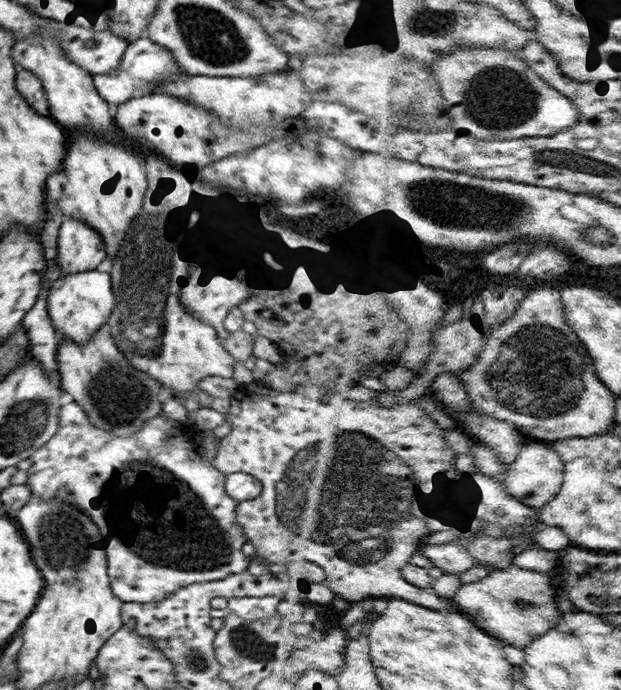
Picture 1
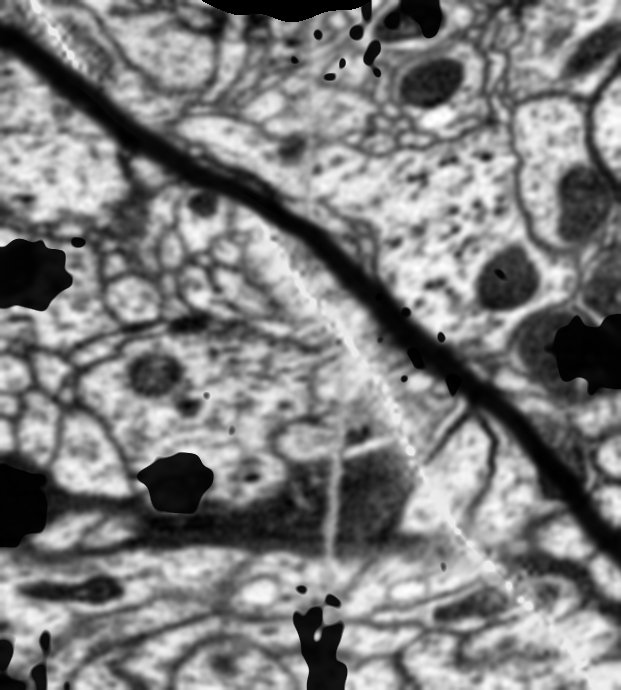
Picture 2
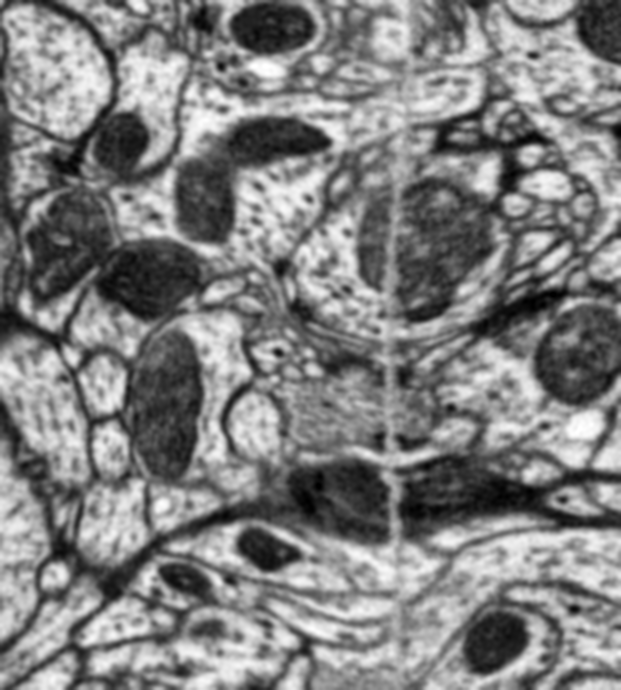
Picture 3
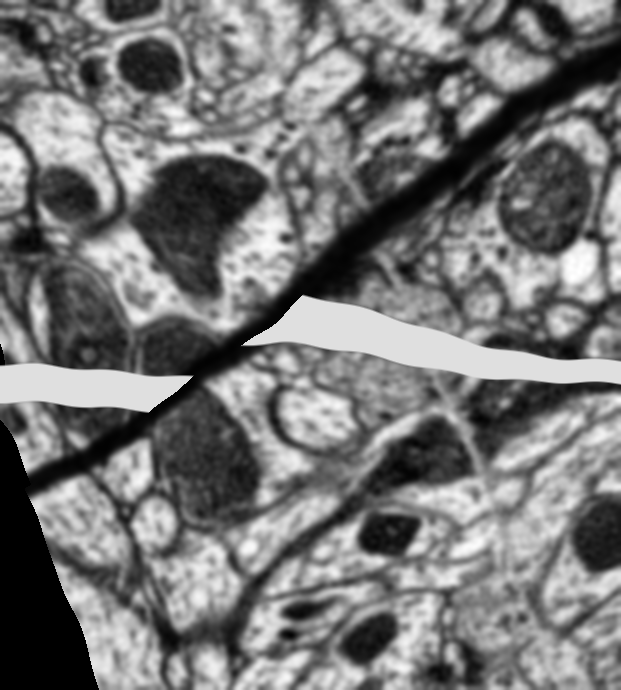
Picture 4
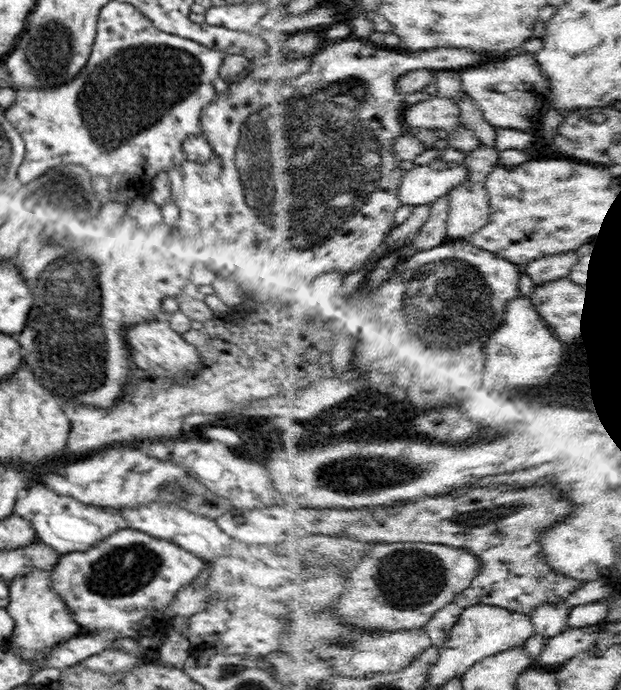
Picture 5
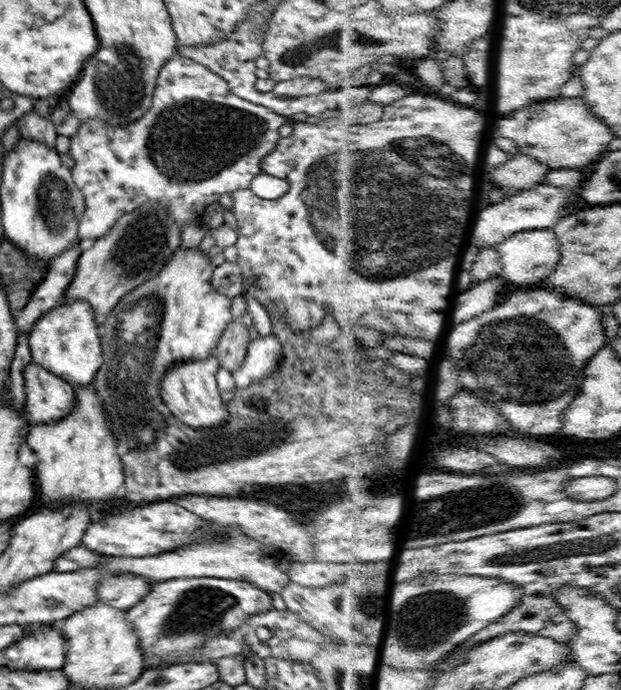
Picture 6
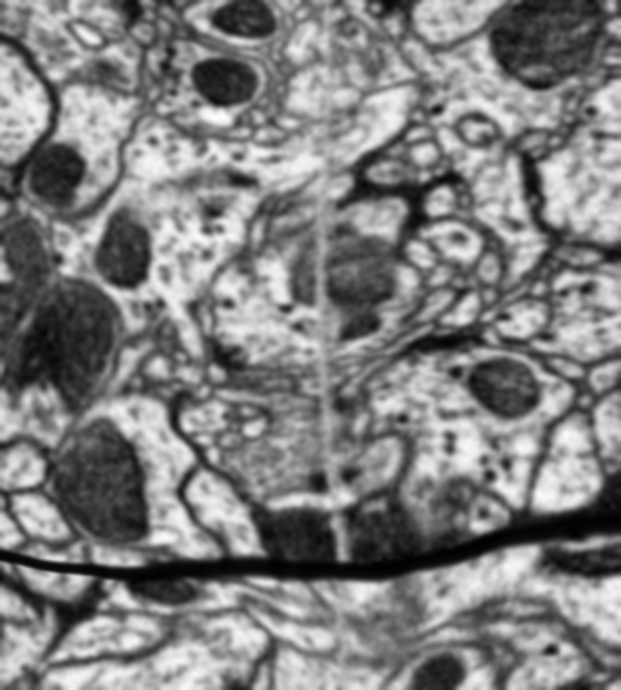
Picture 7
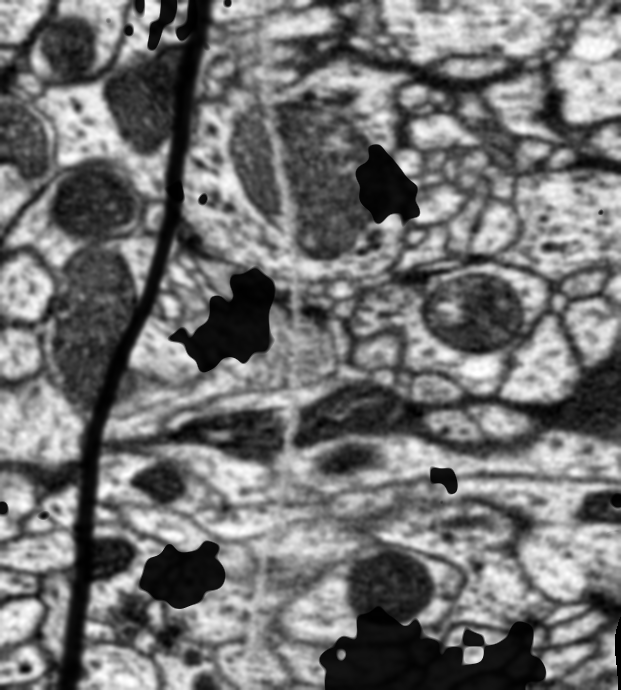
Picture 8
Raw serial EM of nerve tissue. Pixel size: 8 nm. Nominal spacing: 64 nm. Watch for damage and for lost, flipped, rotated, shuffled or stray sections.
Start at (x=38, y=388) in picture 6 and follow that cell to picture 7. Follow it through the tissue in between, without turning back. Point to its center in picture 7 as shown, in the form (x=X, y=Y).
(x=38, y=514)

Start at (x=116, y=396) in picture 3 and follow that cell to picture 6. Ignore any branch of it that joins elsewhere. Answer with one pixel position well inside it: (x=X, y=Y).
(x=66, y=343)

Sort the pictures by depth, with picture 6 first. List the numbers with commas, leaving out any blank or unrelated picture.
6, 1, 5, 8, 4, 3, 7, 2

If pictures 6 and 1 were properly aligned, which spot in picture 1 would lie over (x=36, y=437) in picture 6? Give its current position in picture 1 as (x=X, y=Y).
(x=69, y=211)

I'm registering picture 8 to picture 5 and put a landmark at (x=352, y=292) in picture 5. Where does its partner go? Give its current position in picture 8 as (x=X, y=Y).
(x=370, y=299)

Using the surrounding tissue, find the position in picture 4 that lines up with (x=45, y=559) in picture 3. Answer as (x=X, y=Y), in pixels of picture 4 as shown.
(x=163, y=665)

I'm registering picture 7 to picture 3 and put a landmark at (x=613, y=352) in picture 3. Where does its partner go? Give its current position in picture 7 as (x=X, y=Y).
(x=535, y=387)

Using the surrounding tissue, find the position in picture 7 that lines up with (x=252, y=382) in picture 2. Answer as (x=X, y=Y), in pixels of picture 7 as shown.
(x=411, y=392)

